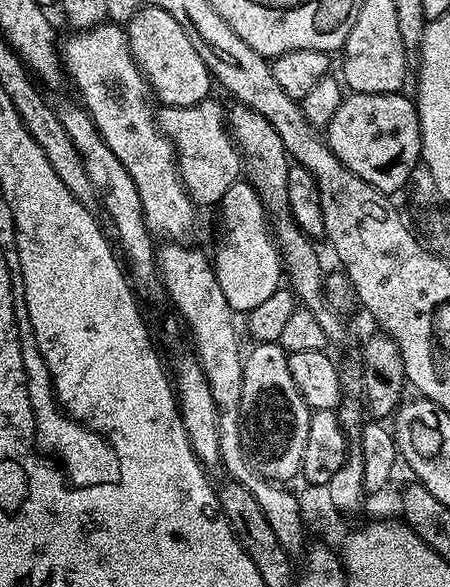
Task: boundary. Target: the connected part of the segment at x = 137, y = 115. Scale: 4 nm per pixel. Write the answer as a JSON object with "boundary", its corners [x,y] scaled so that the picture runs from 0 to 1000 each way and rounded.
{"boundary":[[[231,37],[158,60],[167,61],[136,75],[147,128],[167,141],[173,169],[207,201],[224,235],[296,303],[304,330],[313,330],[327,390],[347,404],[371,402],[362,405],[380,412],[413,411],[433,388],[438,349],[398,302],[389,250],[353,221],[347,186],[336,186],[336,145],[291,94],[280,53],[262,41]]]}

